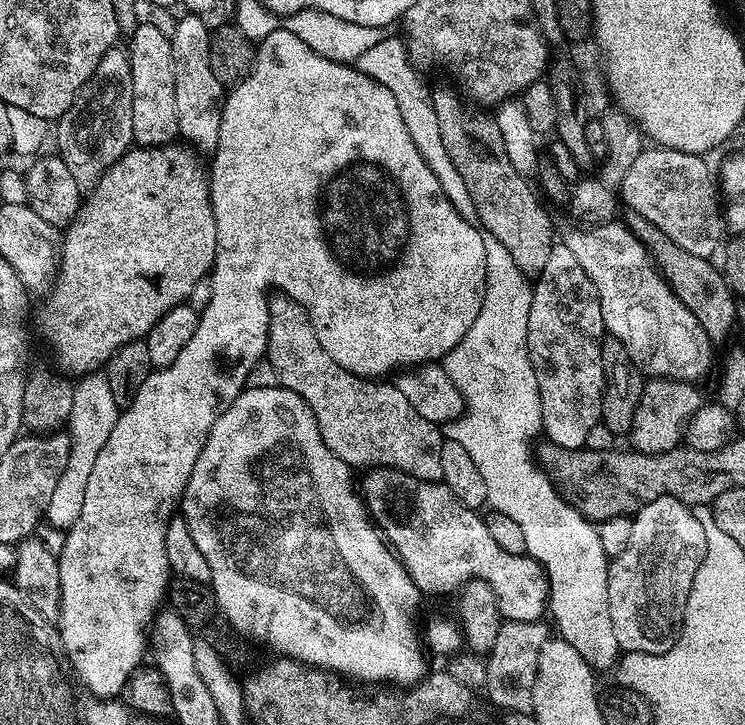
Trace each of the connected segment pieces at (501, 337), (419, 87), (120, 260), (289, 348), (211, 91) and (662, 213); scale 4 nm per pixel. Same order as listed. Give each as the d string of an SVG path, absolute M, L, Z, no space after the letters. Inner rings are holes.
M484 232L484 245L486 246L486 282L484 283L484 297L482 298L482 310L478 310L478 318L474 318L474 326L470 326L470 330L466 330L466 334L462 338L462 342L458 342L458 346L454 346L454 350L450 350L448 355L444 357L442 361L442 366L446 370L446 374L450 378L450 382L454 382L458 386L458 390L462 394L462 398L464 399L464 415L460 416L458 419L452 421L451 424L443 425L442 432L447 439L453 440L454 442L460 443L467 452L470 453L470 459L475 462L478 466L478 471L482 473L482 478L486 481L486 494L488 495L488 503L487 507L491 509L493 512L501 512L502 514L506 514L509 518L514 518L514 522L518 522L518 526L522 526L522 534L526 534L526 553L529 556L533 556L541 565L544 567L544 572L548 575L548 607L547 611L552 612L552 620L551 623L554 625L556 623L556 628L558 631L559 639L565 640L566 642L570 642L570 646L574 646L574 650L578 650L578 654L582 654L582 658L586 658L586 662L589 664L593 670L601 670L600 668L608 668L611 669L613 665L615 665L618 657L621 655L620 647L618 646L617 638L614 635L614 626L610 622L610 606L608 605L608 565L610 563L610 558L607 554L602 550L602 542L598 538L598 534L596 533L597 525L593 523L593 521L584 519L584 515L581 514L578 510L574 510L569 506L568 503L560 497L559 492L556 491L556 488L552 484L552 481L548 479L548 475L546 475L543 470L538 467L537 461L534 459L534 452L530 445L533 443L532 438L541 431L542 425L540 422L540 395L538 394L538 378L534 374L534 366L530 362L530 358L528 357L528 339L526 338L526 330L528 329L528 319L530 318L530 302L532 301L532 289L533 285L530 283L529 277L525 276L522 270L518 270L518 262L514 262L514 258L510 254L510 250L506 250L506 246L502 246L502 242L498 242L498 238L494 238L494 234L490 234L489 232Z
M385 35L382 42L377 42L371 50L366 50L366 54L362 54L362 58L356 60L355 67L377 80L382 86L386 86L386 90L390 90L390 94L394 94L394 102L398 102L402 122L406 122L406 130L410 133L414 146L418 146L418 154L422 154L426 166L430 166L430 170L434 170L434 178L438 178L438 182L442 186L446 198L454 206L454 210L458 210L458 214L462 214L462 218L466 218L466 222L476 224L476 211L474 202L470 198L470 190L466 190L466 182L462 178L462 174L458 174L454 162L450 162L450 154L446 150L446 145L442 143L442 134L438 130L438 118L434 114L434 106L430 99L429 85L424 85L423 78L416 73L417 65L408 55L407 43L399 35L396 36Z
M179 143L164 144L161 148L141 148L133 146L127 154L118 158L110 170L102 174L99 182L93 186L83 197L78 214L73 218L62 236L62 247L58 252L58 271L47 289L48 297L40 308L40 317L36 324L40 327L40 336L52 347L56 360L64 372L73 372L76 378L87 376L103 369L103 364L113 359L120 349L135 340L144 340L149 330L170 310L174 310L189 299L195 283L205 279L211 273L212 264L216 261L216 227L214 226L214 214L212 213L212 199L208 196L209 177L200 169L200 164L195 160L187 147L179 148Z
M272 294L268 297L266 360L277 371L279 383L285 388L294 390L308 403L318 422L322 442L326 442L329 450L338 454L342 462L346 462L356 470L393 468L419 480L442 481L442 442L445 437L441 429L435 424L426 422L426 418L422 418L422 414L418 414L418 410L410 406L406 394L402 394L402 390L398 390L395 383L385 382L380 378L356 376L350 370L338 366L338 362L334 362L334 358L330 358L328 351L322 346L322 342L318 342L318 334L310 322L308 311L297 300L291 300L283 294Z
M184 14L177 19L170 39L174 54L174 99L178 105L180 136L188 139L187 143L197 153L211 154L218 146L218 126L222 126L226 85L218 82L218 78L214 78L214 70L210 70L210 31L198 17Z
M646 146L638 154L638 159L630 165L626 178L622 178L620 196L629 205L631 211L642 214L646 222L658 227L668 234L681 248L695 256L711 259L721 249L726 236L722 198L719 194L719 183L714 170L708 166L703 155L693 152L676 151L673 148Z

